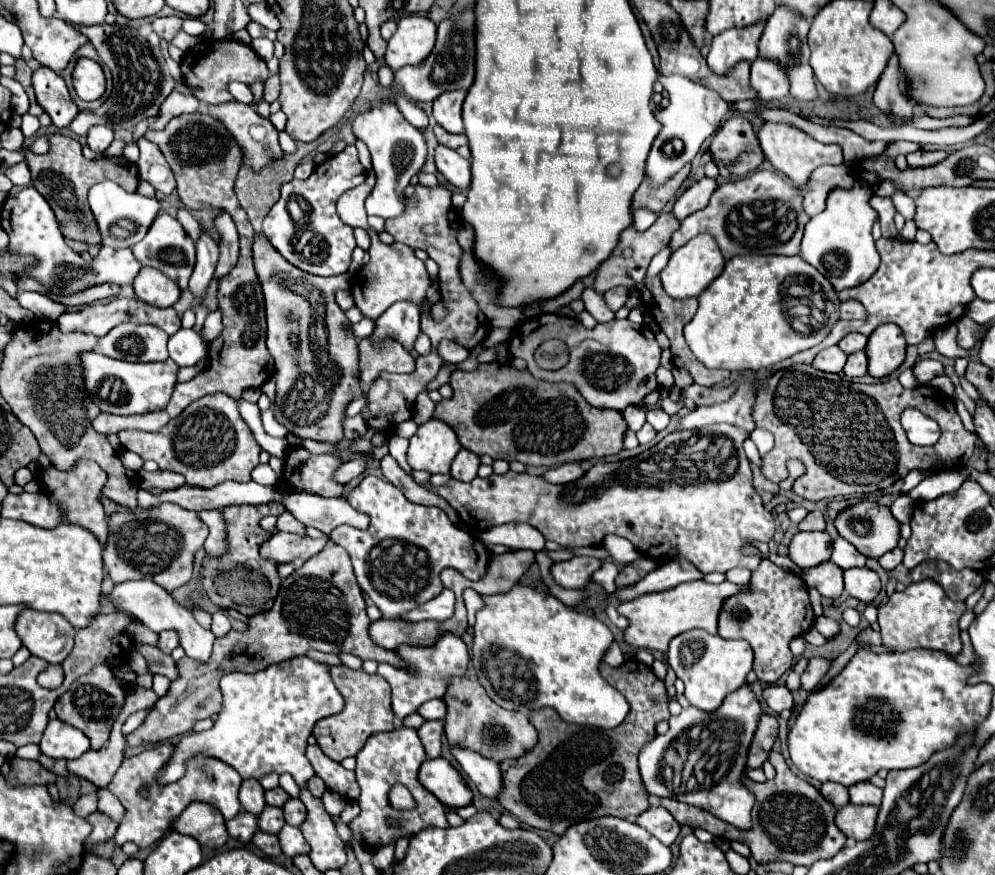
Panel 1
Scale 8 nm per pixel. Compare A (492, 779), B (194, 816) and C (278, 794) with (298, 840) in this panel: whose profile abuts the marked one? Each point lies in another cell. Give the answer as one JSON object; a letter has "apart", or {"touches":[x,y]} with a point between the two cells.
{"A":"apart","B":"apart","C":"apart"}

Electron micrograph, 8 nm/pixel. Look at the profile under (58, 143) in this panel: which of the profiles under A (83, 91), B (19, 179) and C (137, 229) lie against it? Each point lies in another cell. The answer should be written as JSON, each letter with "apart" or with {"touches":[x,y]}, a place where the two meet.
{"A":"apart","B":{"touches":[29,171]},"C":{"touches":[91,208]}}

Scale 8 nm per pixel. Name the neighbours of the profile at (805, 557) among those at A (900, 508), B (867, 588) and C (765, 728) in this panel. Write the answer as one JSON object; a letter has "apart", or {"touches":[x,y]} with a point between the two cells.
{"A":"apart","B":"apart","C":"apart"}

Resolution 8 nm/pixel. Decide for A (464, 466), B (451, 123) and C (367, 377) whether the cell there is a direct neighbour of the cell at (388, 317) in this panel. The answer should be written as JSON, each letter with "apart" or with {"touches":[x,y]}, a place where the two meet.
{"A":"apart","B":"apart","C":{"touches":[399,343]}}

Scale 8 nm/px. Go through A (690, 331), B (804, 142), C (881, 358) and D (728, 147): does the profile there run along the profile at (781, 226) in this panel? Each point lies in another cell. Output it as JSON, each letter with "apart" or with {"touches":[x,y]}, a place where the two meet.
{"A":{"touches":[761,254]},"B":{"touches":[785,176]},"C":"apart","D":{"touches":[748,173]}}

